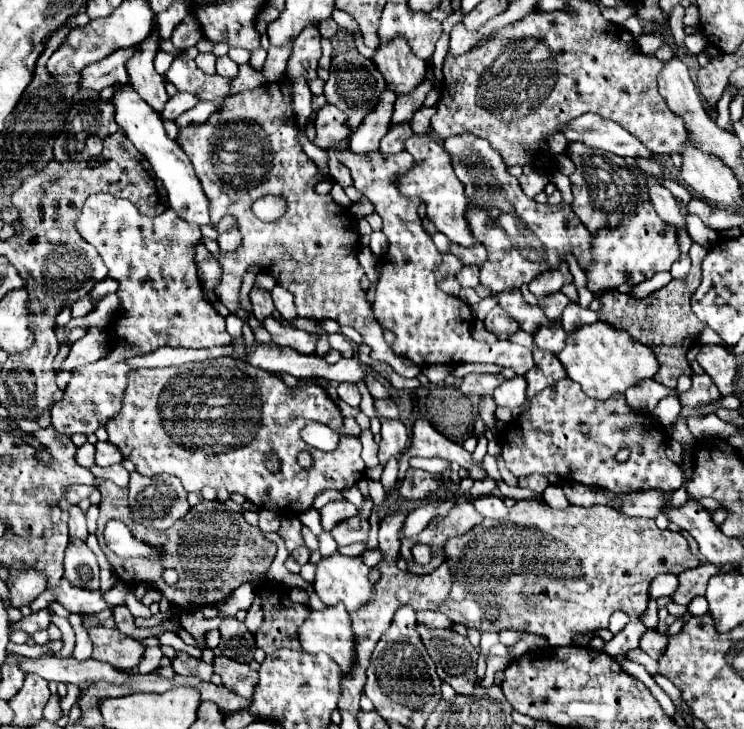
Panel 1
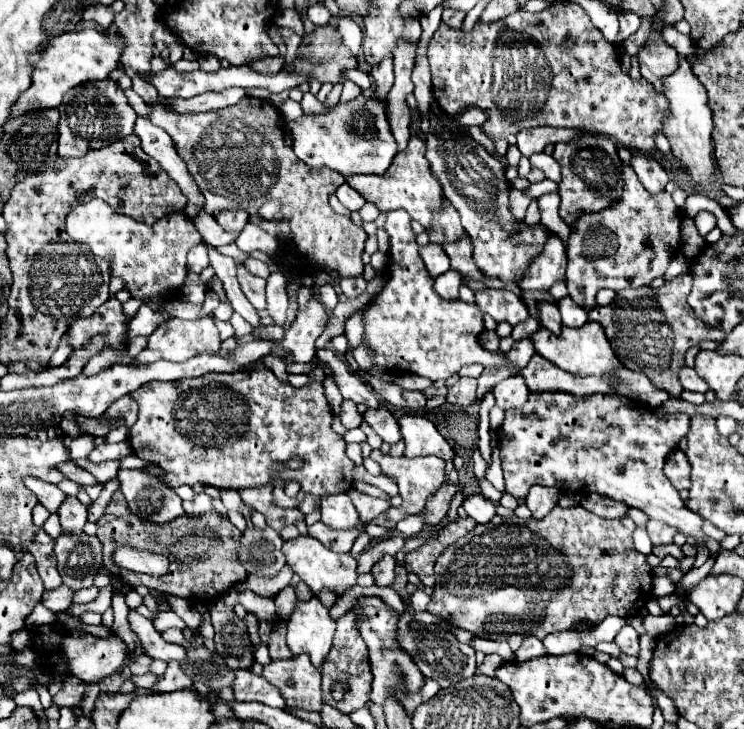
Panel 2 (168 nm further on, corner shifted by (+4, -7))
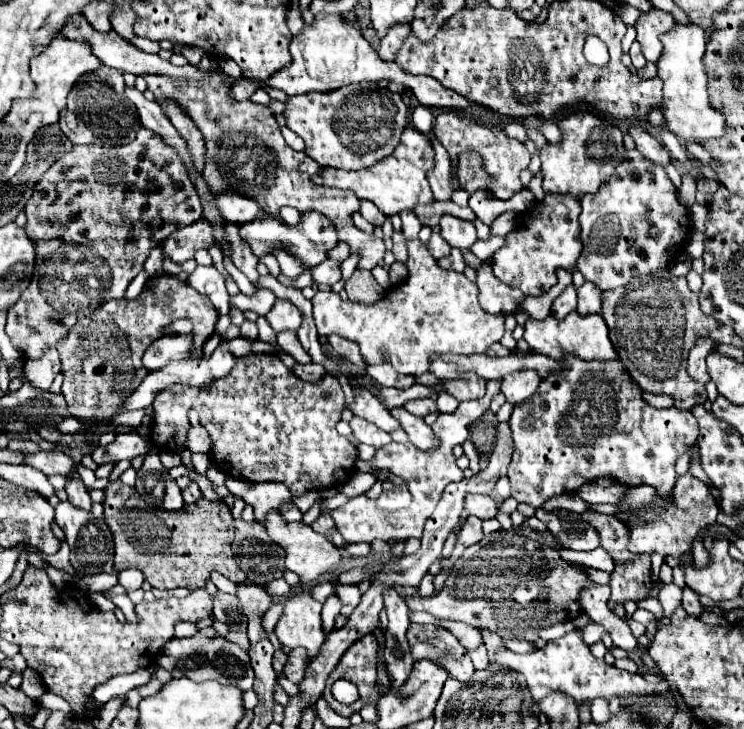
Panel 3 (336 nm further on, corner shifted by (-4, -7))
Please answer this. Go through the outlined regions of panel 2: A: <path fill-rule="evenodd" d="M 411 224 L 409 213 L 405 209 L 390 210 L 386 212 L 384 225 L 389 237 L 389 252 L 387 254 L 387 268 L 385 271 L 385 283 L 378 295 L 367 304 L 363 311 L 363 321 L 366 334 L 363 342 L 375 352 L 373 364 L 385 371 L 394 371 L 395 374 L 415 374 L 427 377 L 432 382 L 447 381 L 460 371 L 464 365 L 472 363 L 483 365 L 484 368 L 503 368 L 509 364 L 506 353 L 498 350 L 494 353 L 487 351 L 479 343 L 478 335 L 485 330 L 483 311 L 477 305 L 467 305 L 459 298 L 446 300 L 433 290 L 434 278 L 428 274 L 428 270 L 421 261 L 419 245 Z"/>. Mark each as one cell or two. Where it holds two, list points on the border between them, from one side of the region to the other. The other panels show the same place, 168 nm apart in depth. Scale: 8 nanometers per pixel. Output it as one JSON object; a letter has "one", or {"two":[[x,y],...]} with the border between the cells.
{"A":"one"}

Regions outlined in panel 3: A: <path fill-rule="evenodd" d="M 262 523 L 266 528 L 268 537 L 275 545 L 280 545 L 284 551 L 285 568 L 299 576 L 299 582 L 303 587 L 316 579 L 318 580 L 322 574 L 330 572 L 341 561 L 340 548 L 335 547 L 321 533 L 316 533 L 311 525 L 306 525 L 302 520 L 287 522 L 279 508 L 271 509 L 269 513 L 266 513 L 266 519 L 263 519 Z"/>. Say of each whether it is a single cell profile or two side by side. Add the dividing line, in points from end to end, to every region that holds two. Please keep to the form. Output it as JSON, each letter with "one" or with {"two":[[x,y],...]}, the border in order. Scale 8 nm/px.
{"A":"one"}

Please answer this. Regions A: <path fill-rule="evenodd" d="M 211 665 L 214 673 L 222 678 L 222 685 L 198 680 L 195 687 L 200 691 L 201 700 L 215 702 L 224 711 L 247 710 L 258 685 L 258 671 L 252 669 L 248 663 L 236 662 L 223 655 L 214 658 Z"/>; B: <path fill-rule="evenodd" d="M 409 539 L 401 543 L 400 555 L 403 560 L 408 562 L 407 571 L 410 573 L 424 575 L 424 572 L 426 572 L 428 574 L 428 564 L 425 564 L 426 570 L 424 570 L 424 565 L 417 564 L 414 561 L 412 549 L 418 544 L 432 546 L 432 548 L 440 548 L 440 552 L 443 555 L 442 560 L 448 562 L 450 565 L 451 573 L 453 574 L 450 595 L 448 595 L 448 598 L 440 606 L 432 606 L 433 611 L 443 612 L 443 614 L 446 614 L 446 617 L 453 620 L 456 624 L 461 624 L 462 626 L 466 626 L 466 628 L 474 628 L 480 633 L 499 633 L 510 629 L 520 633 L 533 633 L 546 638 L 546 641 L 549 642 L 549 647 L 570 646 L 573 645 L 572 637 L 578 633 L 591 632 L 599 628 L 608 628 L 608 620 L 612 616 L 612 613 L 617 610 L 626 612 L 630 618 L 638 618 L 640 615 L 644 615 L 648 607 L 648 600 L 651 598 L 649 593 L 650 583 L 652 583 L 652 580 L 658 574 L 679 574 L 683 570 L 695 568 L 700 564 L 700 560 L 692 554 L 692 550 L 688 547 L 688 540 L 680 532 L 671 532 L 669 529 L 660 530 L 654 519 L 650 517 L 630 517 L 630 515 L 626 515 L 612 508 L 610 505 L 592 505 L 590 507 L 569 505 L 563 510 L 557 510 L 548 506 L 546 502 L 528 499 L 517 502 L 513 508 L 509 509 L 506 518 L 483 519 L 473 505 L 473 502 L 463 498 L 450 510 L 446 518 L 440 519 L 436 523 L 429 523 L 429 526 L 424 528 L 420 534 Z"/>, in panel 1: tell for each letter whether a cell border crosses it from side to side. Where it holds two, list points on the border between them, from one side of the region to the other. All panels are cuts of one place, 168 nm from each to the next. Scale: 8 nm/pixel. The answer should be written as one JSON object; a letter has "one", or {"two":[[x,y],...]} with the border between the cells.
{"A":{"two":[[222,685],[225,685],[239,695],[252,697]]},"B":{"two":[[482,518],[470,529],[450,537],[441,547],[441,552]]}}

